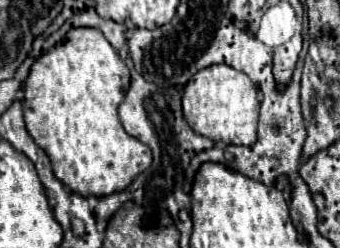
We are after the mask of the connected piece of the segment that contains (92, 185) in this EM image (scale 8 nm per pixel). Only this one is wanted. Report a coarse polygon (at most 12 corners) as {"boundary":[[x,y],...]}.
{"boundary":[[99,29],[31,65],[25,125],[83,197],[123,191],[151,149],[117,115],[129,69]]}

